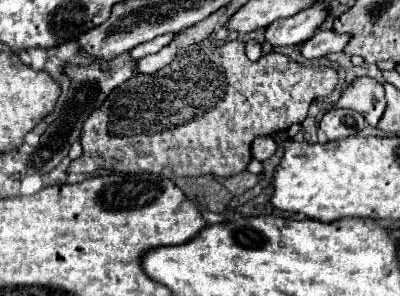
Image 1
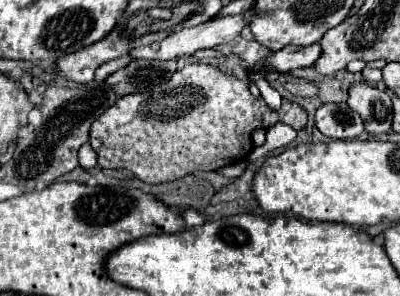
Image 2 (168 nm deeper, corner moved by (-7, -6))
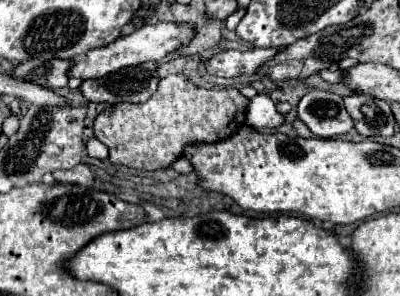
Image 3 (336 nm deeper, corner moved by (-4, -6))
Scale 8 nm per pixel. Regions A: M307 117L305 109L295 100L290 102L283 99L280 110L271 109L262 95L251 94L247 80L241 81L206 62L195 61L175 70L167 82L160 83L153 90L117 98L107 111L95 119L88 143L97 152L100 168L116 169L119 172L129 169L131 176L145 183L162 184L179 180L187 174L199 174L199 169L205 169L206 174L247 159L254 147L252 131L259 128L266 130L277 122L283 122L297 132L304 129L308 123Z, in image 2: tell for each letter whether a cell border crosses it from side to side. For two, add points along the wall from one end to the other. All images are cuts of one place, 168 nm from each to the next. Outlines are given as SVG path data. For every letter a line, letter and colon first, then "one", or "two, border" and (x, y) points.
A: one

